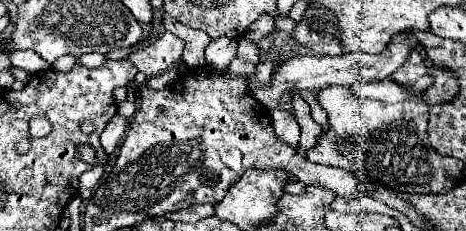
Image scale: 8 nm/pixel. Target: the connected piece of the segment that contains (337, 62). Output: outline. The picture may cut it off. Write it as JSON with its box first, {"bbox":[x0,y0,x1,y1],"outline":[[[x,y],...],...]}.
{"bbox":[254,32,422,108],"outline":[[[400,32],[396,36],[392,36],[388,48],[380,54],[364,54],[364,52],[354,52],[354,54],[340,54],[340,56],[294,56],[292,60],[284,62],[278,72],[274,74],[272,82],[264,88],[264,90],[256,90],[254,98],[266,106],[266,108],[278,108],[278,100],[284,92],[288,90],[312,90],[312,92],[318,92],[326,86],[334,86],[334,84],[340,84],[340,86],[350,86],[352,82],[376,82],[376,80],[384,80],[388,78],[394,70],[398,70],[406,58],[410,56],[412,50],[422,50],[420,42],[416,40],[416,36],[412,32]]]}

